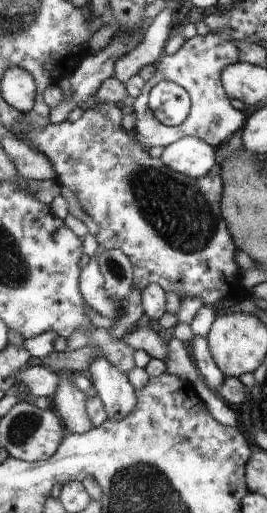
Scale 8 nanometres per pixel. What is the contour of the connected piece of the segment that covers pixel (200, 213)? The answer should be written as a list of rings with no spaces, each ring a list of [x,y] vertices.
[[[110,103],[96,104],[94,108],[88,108],[76,122],[65,121],[62,124],[48,124],[44,127],[33,127],[28,123],[24,123],[21,128],[18,128],[19,132],[40,152],[43,153],[51,164],[54,166],[56,180],[60,183],[60,186],[66,186],[68,190],[71,190],[76,198],[80,201],[80,206],[86,214],[92,217],[92,220],[98,225],[98,234],[96,234],[96,240],[98,245],[106,249],[120,250],[129,260],[133,269],[133,286],[136,289],[142,291],[147,289],[151,284],[158,284],[166,293],[176,294],[179,299],[196,298],[200,300],[200,303],[204,307],[214,309],[214,306],[225,299],[235,299],[236,301],[244,300],[251,296],[251,292],[244,288],[241,274],[242,268],[237,264],[237,246],[233,242],[232,234],[229,231],[228,224],[224,220],[224,216],[221,214],[221,198],[224,194],[223,180],[220,176],[219,169],[215,169],[208,172],[204,177],[193,178],[188,175],[179,174],[172,168],[166,166],[161,158],[152,158],[137,140],[134,140],[134,136],[130,131],[124,134],[122,130],[122,114],[123,108],[118,105],[112,105]]]

